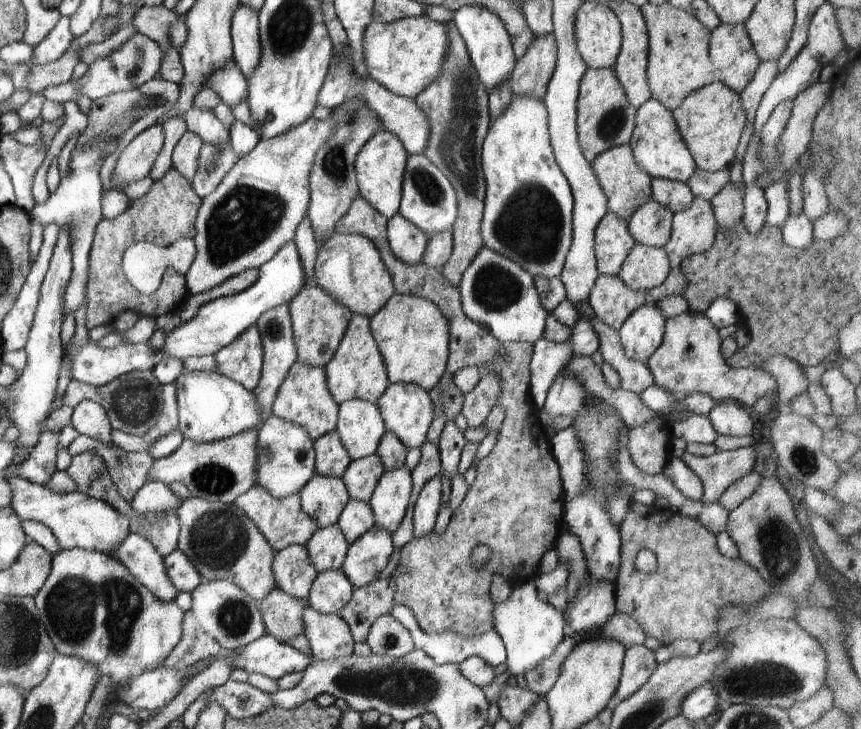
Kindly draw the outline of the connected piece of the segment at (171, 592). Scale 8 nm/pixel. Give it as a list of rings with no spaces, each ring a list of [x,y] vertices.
[[[130,533],[108,555],[120,561],[156,598],[168,602],[175,599],[178,592],[168,578],[163,558],[148,539]]]

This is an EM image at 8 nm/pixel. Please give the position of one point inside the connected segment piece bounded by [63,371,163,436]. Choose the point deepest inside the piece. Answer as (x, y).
(133, 402)

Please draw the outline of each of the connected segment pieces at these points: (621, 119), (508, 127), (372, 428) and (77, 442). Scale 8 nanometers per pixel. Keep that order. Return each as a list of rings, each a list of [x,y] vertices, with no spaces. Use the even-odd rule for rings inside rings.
[[[587,68],[584,71],[579,82],[576,110],[579,145],[589,163],[612,147],[629,144],[635,127],[637,108],[628,102],[613,68]]]
[[[513,95],[510,104],[495,119],[491,119],[481,148],[480,160],[485,178],[481,220],[483,246],[512,259],[533,278],[559,277],[571,245],[574,203],[570,185],[553,153],[549,135],[549,116],[543,99]]]
[[[354,399],[339,406],[335,430],[352,461],[373,455],[387,431],[377,404]]]
[[[80,434],[67,448],[70,456],[91,452],[104,459],[110,478],[120,496],[130,502],[145,480],[154,459],[148,451],[129,453],[115,444],[103,443],[88,434]]]

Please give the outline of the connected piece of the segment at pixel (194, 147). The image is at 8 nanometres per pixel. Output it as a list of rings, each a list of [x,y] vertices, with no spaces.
[[[187,130],[175,144],[172,153],[172,166],[191,182],[197,171],[197,158],[202,143],[197,134]]]

